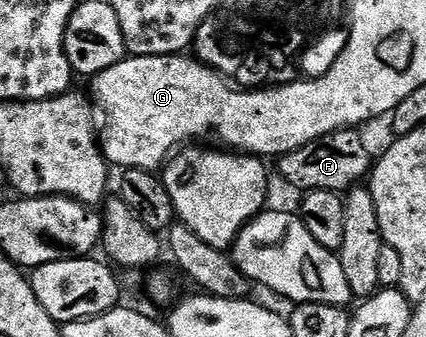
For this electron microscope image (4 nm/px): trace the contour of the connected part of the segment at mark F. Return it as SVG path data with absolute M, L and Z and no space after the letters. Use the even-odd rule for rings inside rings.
M353 129L336 131L303 145L298 151L280 156L282 177L291 186L298 187L298 192L301 193L306 191L348 192L358 186L371 171L369 151L357 134L358 132Z

